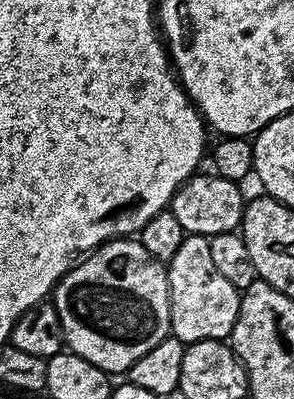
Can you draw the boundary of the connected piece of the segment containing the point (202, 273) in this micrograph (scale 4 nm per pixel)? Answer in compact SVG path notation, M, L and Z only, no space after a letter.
M185 235L182 247L174 251L172 260L166 265L172 304L171 336L183 341L185 346L199 341L224 341L231 338L232 328L238 319L241 290L235 289L231 279L216 266L212 245L213 242L207 237Z

